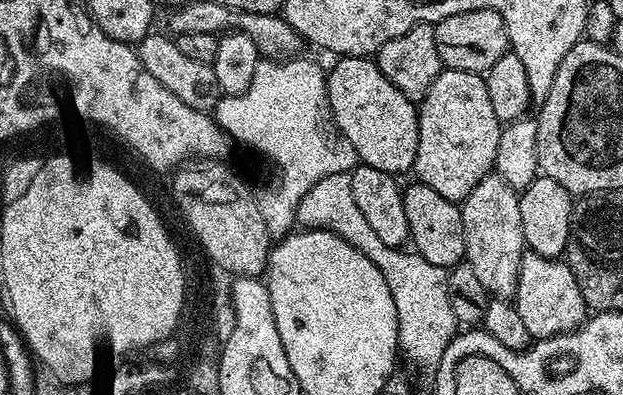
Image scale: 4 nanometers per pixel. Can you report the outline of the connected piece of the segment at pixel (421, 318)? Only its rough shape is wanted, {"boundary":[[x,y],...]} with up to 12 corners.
{"boundary":[[347,174],[322,177],[296,223],[335,231],[386,277],[398,347],[434,369],[458,333],[449,268],[382,245]]}

